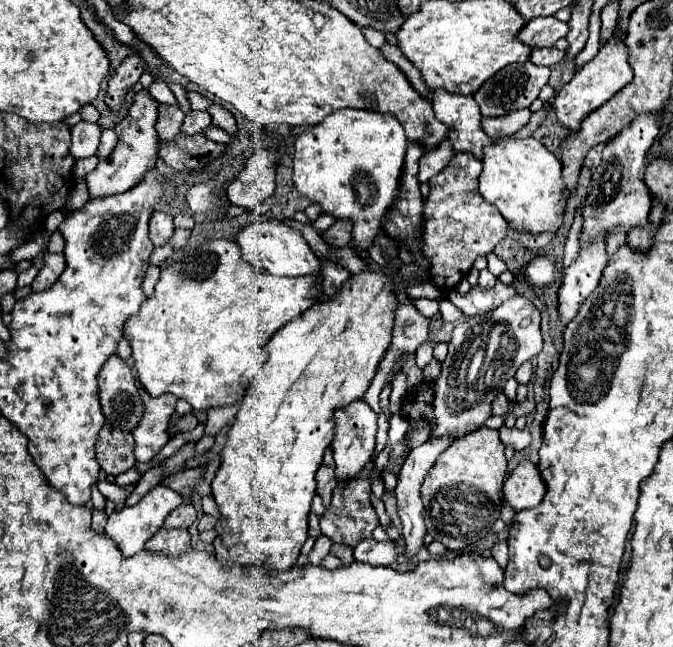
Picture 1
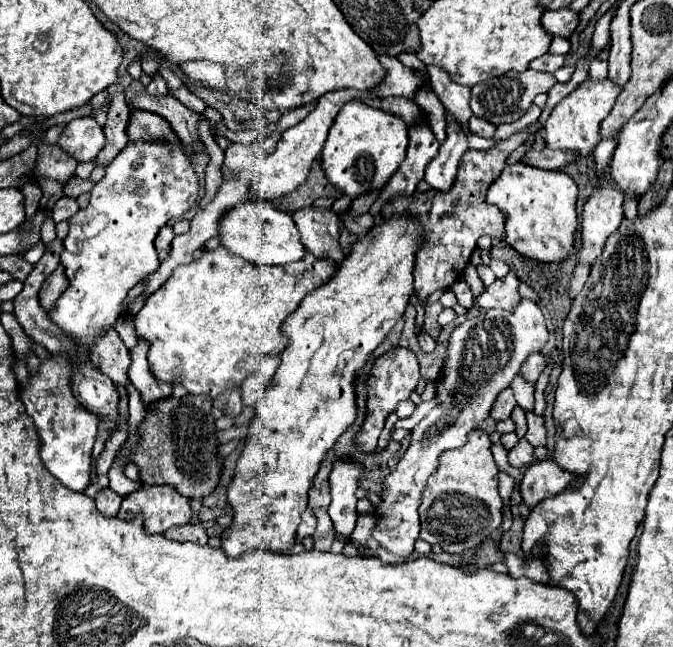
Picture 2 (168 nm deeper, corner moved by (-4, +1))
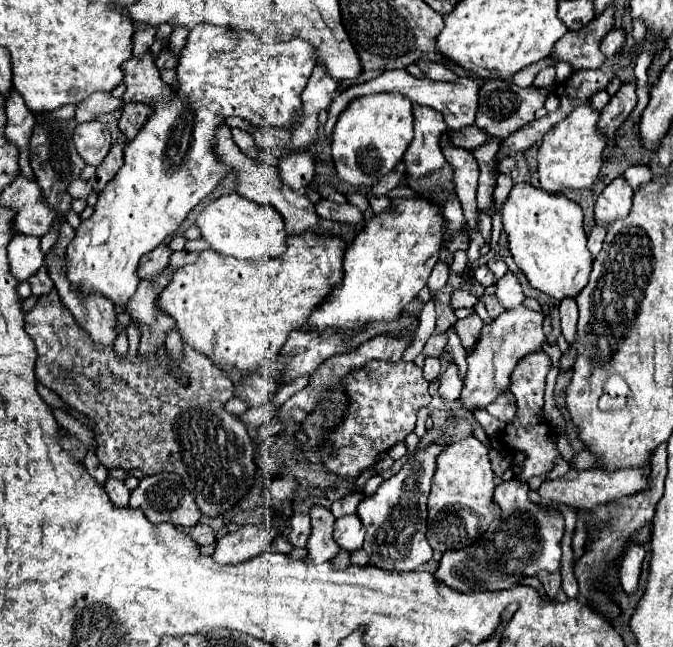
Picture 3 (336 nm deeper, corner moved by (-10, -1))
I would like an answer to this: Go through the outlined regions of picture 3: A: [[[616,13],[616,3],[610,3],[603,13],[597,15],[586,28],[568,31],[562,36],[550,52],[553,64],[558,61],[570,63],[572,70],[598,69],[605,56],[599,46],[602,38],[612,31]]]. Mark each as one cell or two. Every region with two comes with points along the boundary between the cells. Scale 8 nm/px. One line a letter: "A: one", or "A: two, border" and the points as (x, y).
A: one

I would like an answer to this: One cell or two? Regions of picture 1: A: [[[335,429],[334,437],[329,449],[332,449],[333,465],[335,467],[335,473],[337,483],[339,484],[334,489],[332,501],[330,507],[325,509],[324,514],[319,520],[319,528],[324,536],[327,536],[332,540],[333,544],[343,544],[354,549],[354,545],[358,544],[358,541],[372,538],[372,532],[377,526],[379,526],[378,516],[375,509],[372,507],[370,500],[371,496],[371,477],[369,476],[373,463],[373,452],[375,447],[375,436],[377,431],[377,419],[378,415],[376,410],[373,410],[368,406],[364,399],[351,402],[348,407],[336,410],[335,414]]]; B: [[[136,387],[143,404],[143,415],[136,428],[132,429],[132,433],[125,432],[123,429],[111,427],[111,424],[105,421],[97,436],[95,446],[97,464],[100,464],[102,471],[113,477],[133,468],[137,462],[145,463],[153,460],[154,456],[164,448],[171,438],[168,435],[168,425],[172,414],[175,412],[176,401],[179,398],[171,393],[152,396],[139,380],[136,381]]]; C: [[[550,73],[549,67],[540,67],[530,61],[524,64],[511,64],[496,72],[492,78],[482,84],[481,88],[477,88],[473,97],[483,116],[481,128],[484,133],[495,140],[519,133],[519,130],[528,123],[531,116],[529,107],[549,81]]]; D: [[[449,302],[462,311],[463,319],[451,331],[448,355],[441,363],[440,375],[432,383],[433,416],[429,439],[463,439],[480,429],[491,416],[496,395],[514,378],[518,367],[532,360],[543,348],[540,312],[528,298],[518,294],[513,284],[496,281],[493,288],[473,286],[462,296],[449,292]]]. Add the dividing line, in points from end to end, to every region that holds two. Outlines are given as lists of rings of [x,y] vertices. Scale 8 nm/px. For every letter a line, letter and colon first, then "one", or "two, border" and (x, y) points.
A: two, border (370, 462), (360, 475), (345, 485), (339, 485)
B: two, border (131, 433), (133, 455), (137, 461)
C: two, border (528, 108), (514, 110), (498, 117), (483, 118)
D: two, border (517, 293), (482, 315), (464, 318)

